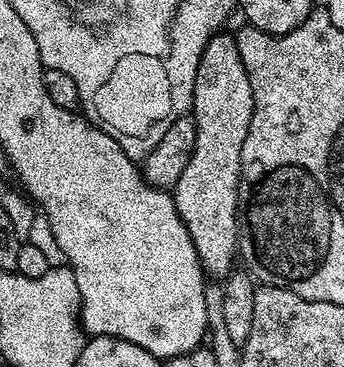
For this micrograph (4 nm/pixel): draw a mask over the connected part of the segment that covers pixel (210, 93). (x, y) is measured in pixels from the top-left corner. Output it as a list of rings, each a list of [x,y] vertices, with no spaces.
[[[235,34],[211,35],[206,49],[202,49],[198,73],[194,77],[194,93],[190,108],[192,120],[196,123],[194,153],[190,153],[190,161],[186,169],[182,169],[182,177],[178,177],[174,188],[176,208],[190,233],[190,241],[194,241],[194,249],[200,258],[200,267],[208,277],[227,276],[233,270],[232,262],[237,262],[238,259],[240,150],[242,141],[246,141],[253,113],[254,93],[250,89],[250,77],[246,77],[246,69],[242,65],[242,53],[238,53]]]

